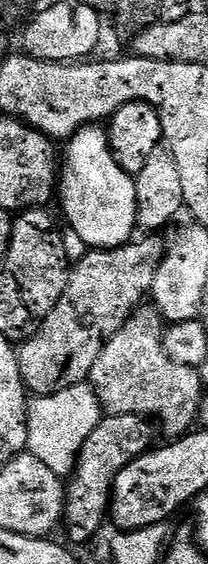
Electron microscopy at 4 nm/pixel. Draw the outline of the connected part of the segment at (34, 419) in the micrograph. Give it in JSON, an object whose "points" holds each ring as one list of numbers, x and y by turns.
{"points":[[87,383,70,386,58,394,37,396,31,401,28,410,28,447,27,451,36,456,54,474,61,478,71,476,76,460,80,457,82,442,94,434,94,426,102,418,102,409,95,392]]}

